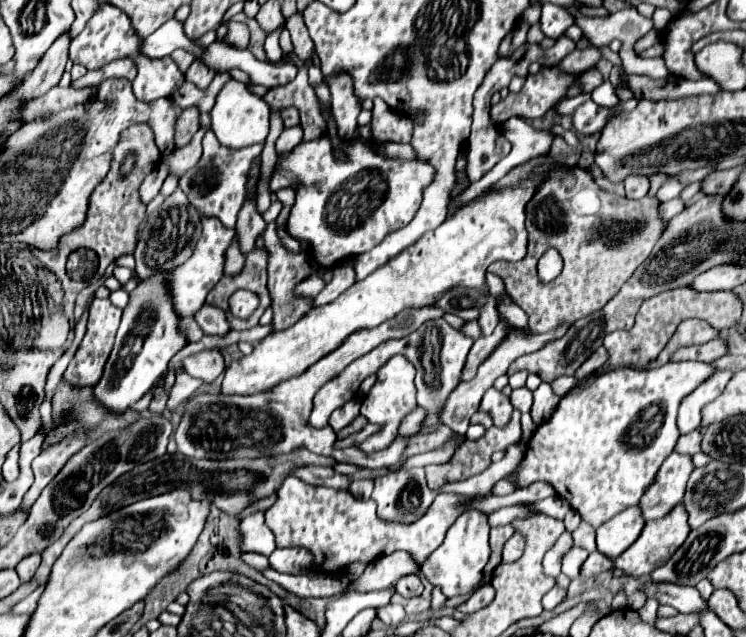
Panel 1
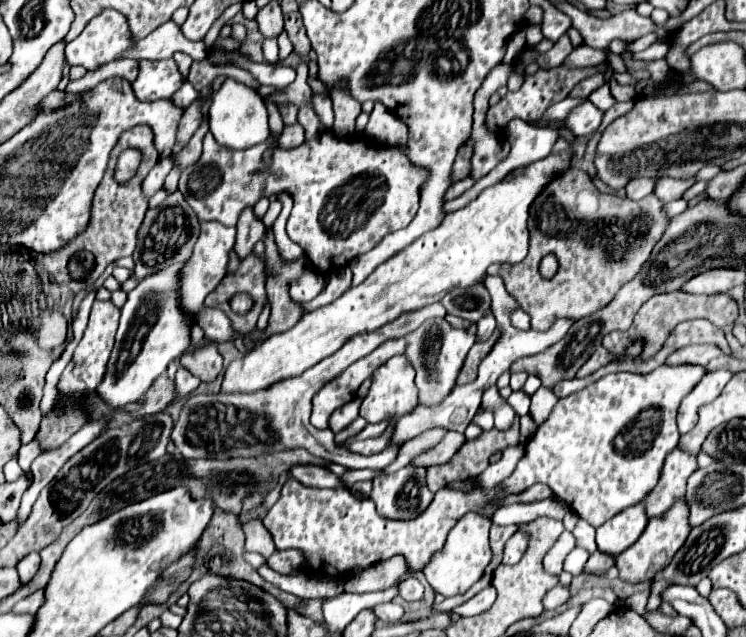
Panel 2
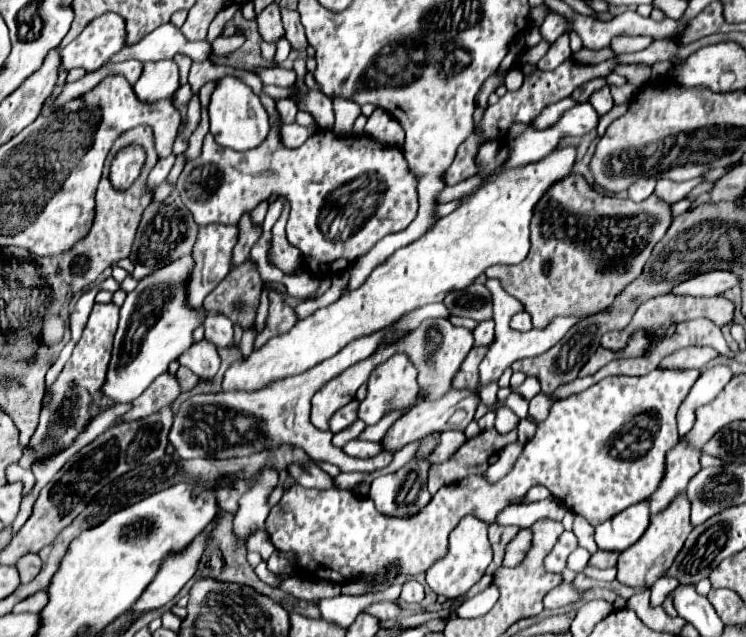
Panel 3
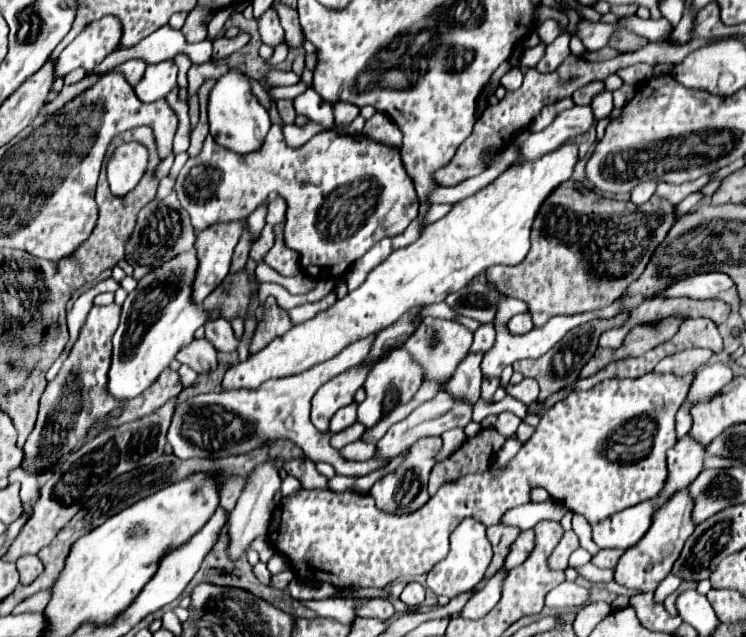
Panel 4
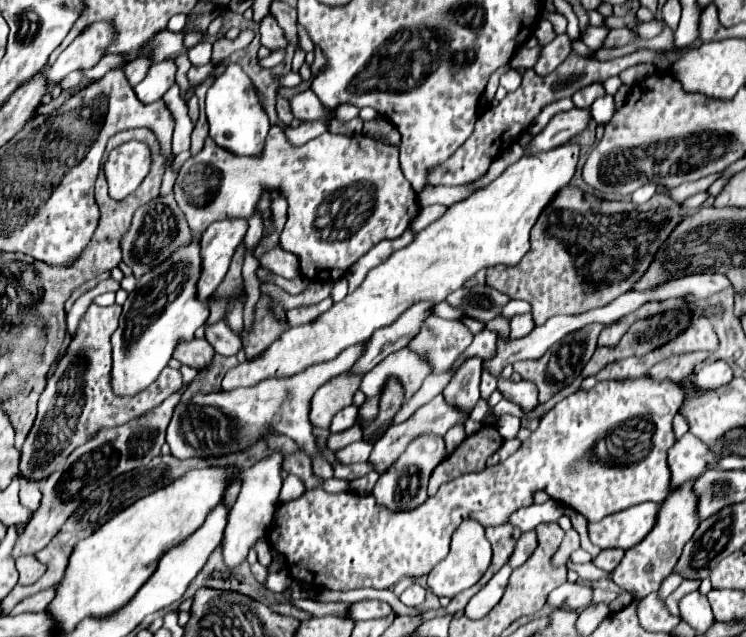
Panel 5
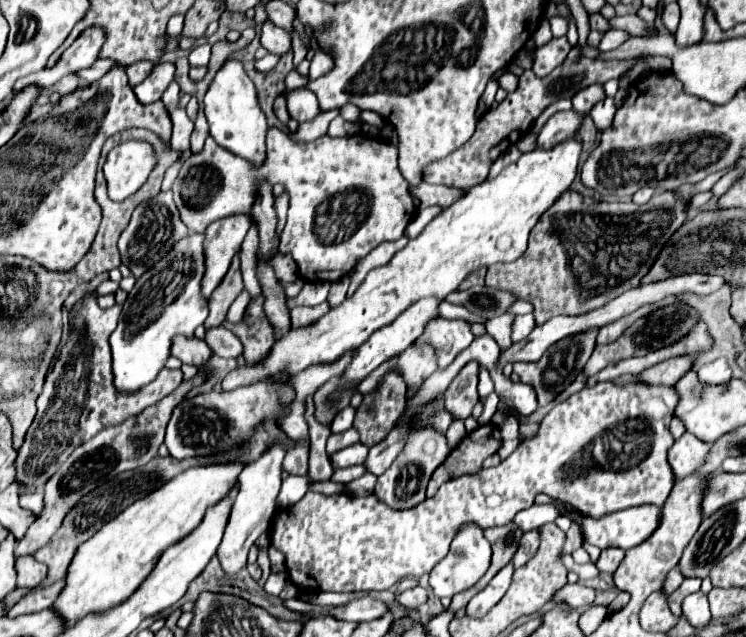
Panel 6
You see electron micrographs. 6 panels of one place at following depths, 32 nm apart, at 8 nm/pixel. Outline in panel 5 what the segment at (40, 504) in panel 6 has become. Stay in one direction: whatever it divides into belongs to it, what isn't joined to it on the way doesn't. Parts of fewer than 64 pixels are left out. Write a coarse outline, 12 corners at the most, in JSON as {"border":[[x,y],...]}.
{"border":[[20,480],[20,503],[34,512],[42,498],[39,482]]}

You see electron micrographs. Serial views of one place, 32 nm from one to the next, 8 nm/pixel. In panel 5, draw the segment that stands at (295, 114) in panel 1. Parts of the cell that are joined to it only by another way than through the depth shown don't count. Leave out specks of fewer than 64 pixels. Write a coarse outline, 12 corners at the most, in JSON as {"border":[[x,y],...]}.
{"border":[[278,98],[276,112],[278,118],[288,126],[294,120],[290,102]]}

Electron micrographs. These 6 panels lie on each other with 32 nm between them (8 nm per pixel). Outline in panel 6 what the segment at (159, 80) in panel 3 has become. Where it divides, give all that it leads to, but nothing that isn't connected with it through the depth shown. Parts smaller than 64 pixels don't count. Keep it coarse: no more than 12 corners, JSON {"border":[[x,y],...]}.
{"border":[[158,62],[150,76],[138,84],[136,98],[142,104],[160,100],[174,80],[176,66]]}

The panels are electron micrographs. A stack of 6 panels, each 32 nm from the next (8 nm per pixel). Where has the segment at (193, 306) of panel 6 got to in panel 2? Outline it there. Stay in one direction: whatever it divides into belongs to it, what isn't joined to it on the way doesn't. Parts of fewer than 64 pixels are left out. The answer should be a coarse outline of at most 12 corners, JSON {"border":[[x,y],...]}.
{"border":[[178,272],[138,282],[96,394],[136,402],[190,346]]}

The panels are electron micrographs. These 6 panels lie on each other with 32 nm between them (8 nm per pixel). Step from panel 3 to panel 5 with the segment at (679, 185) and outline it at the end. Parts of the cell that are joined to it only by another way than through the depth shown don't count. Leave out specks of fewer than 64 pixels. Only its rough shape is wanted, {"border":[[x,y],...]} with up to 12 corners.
{"border":[[710,174],[674,188],[662,188],[673,201],[682,203],[706,191],[721,176]]}

